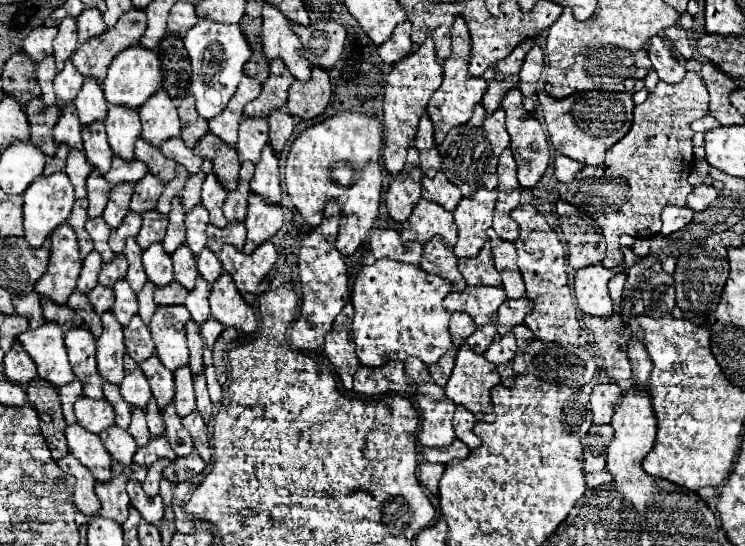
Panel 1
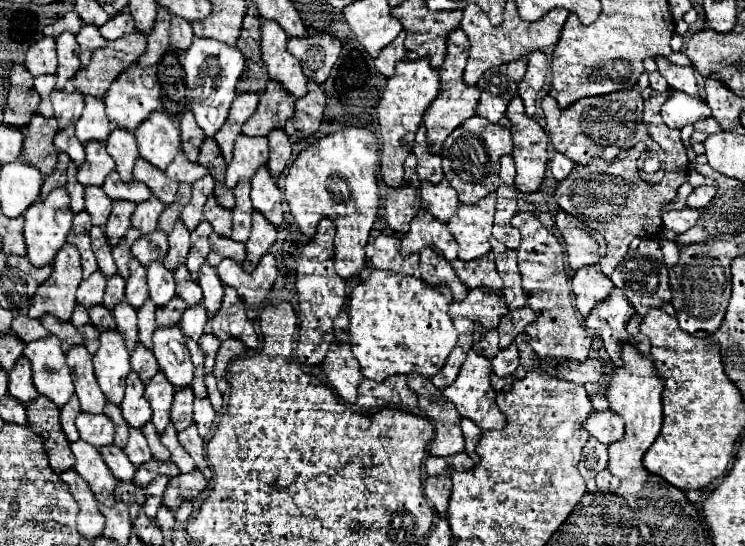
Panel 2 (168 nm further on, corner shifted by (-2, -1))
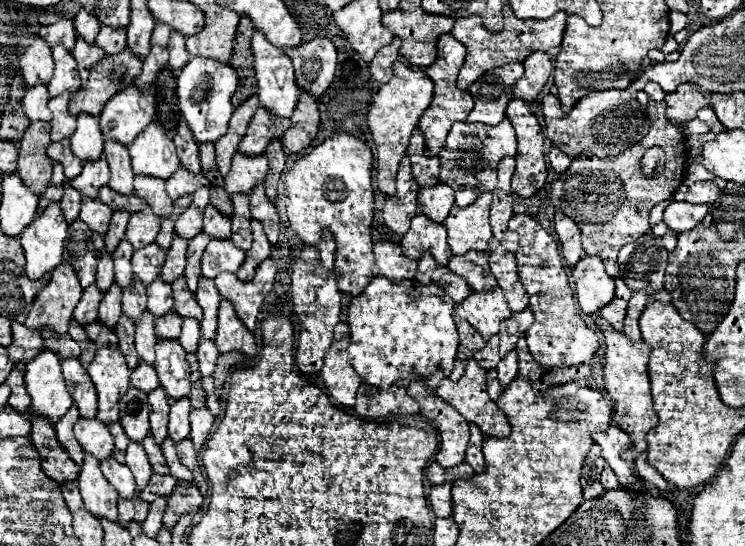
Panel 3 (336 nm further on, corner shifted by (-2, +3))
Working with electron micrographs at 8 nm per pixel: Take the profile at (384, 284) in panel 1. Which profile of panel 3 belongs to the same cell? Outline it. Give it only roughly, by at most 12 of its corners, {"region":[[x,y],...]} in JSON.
{"region":[[374,277],[350,299],[348,361],[370,385],[436,389],[458,349],[438,285]]}

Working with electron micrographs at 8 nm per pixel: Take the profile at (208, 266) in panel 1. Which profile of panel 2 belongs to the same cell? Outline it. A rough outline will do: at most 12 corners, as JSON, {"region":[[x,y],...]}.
{"region":[[210,265],[200,267],[202,303],[212,319],[222,303],[224,287]]}

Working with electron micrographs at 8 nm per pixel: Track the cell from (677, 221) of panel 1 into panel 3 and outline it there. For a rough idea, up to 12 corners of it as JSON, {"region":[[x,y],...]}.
{"region":[[672,201],[664,223],[676,233],[690,231],[704,219],[708,205]]}

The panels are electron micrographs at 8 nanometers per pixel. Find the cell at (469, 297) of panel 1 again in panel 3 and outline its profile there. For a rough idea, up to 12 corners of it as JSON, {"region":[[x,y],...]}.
{"region":[[472,291],[454,305],[486,341],[512,315],[502,293]]}

